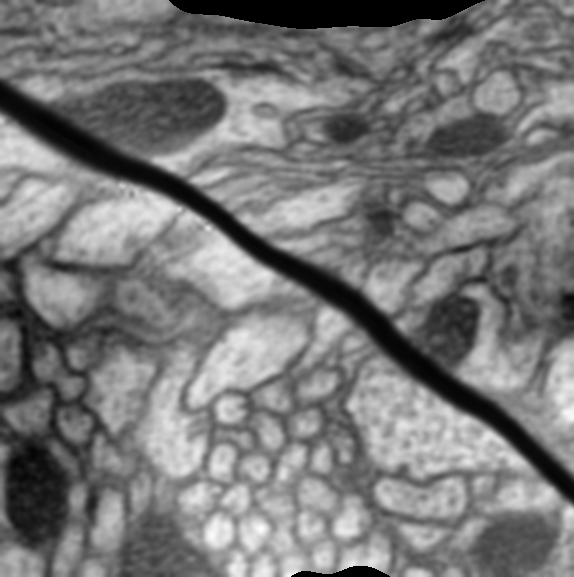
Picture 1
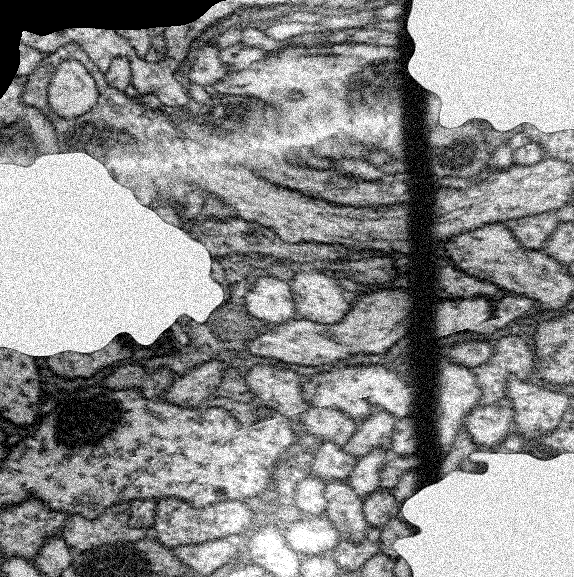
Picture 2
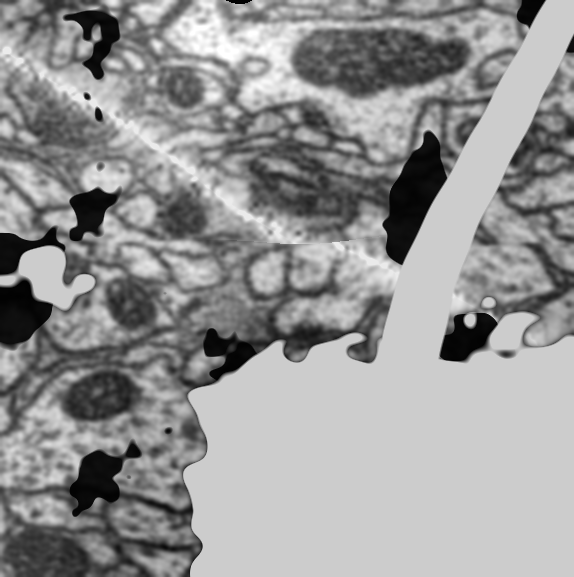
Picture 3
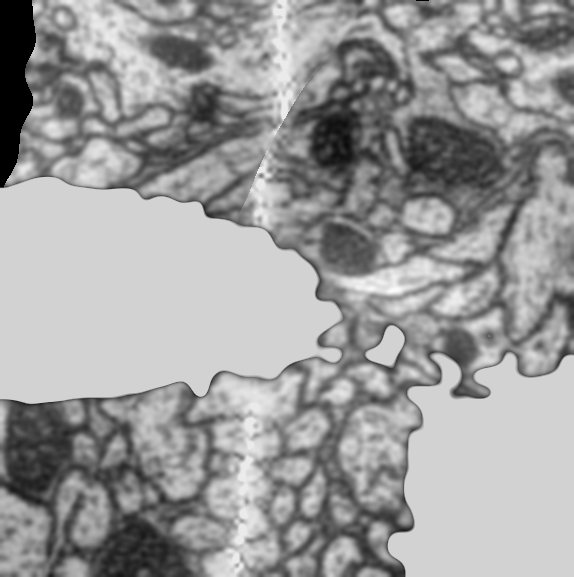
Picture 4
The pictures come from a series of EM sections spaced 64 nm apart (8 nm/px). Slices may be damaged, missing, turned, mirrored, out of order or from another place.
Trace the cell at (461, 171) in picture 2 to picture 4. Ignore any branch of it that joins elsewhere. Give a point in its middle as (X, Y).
(70, 102)

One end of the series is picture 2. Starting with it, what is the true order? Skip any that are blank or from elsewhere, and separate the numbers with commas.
2, 1, 3, 4

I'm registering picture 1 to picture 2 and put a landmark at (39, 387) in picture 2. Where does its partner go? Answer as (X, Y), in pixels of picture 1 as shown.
(539, 409)

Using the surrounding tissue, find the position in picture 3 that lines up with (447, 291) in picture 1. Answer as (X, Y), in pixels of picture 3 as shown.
(138, 275)

